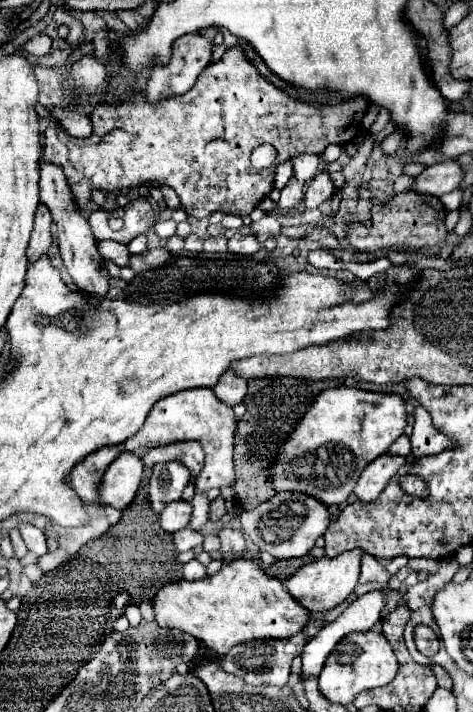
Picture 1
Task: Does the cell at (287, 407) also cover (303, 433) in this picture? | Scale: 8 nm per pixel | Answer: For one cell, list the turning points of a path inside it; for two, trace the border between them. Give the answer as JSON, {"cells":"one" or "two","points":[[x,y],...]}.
{"cells":"two","points":[[280,448],[288,439],[289,431],[294,430],[298,422],[302,420],[303,415],[306,414],[307,409],[310,409],[316,401]]}

